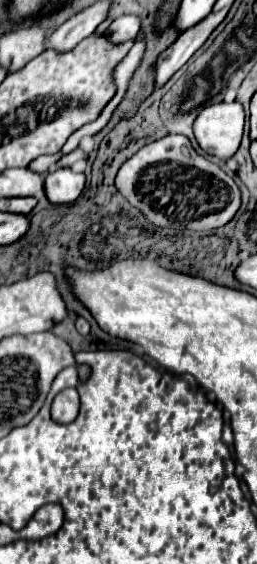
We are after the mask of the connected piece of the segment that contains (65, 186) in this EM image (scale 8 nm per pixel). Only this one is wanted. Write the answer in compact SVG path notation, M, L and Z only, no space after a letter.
M57 168L45 178L45 196L51 204L73 202L85 186L85 174L75 174L69 168Z

